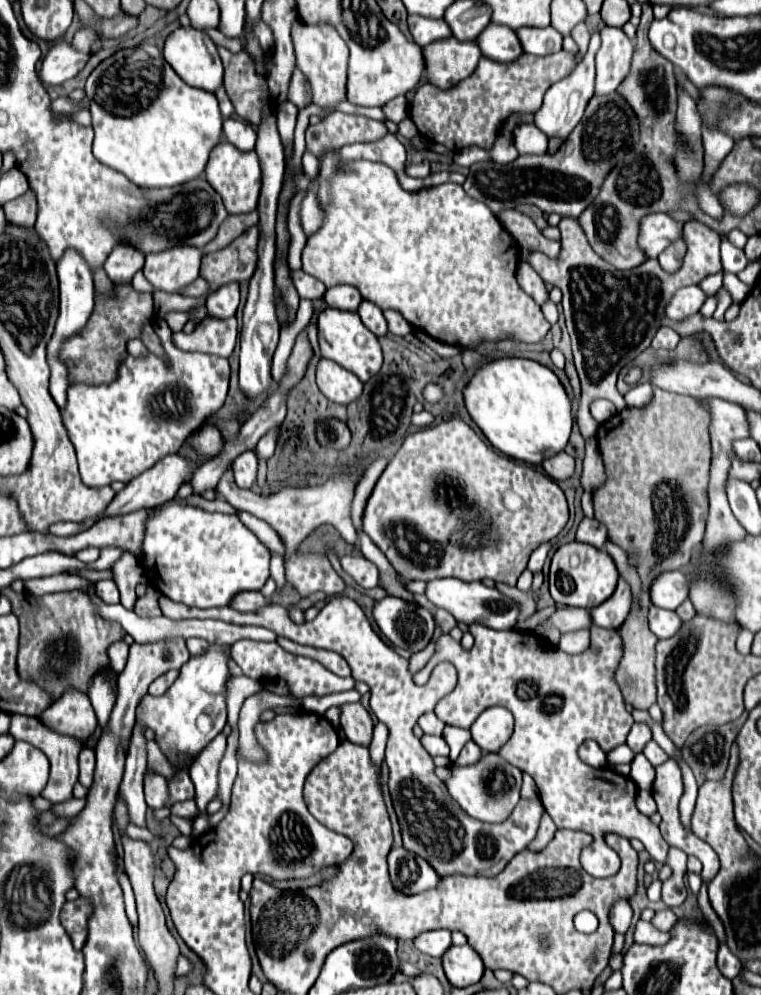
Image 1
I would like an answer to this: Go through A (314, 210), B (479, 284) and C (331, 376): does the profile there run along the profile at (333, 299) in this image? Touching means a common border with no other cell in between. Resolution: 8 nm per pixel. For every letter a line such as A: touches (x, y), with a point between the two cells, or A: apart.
A: apart
B: touches (349, 285)
C: apart

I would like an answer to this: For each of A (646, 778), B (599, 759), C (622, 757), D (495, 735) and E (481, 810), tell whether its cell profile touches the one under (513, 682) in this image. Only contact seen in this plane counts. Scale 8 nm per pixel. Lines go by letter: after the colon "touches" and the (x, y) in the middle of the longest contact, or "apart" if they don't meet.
A: touches (633, 781)
B: touches (584, 761)
C: touches (616, 747)
D: touches (509, 711)
E: touches (509, 762)

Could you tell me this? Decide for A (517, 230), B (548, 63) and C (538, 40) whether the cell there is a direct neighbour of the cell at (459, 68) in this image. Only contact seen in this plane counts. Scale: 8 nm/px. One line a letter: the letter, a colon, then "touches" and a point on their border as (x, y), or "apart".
A: apart
B: touches (458, 81)
C: apart

